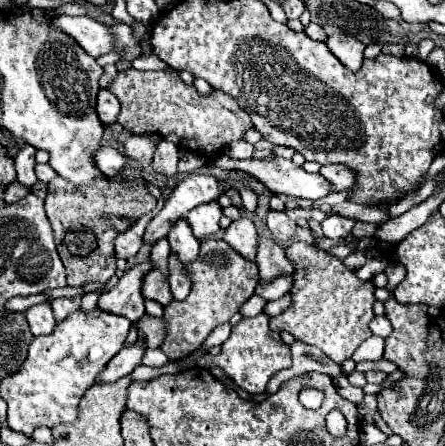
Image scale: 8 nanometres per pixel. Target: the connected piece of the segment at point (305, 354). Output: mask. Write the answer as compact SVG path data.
M295 339L295 343L291 345L291 351L293 351L293 365L273 376L273 379L267 385L269 395L273 395L284 381L295 377L295 375L307 373L307 371L329 373L329 377L337 377L337 373L341 373L341 365L331 361L321 349L317 349L313 345L307 345L307 343L299 341L299 339Z

